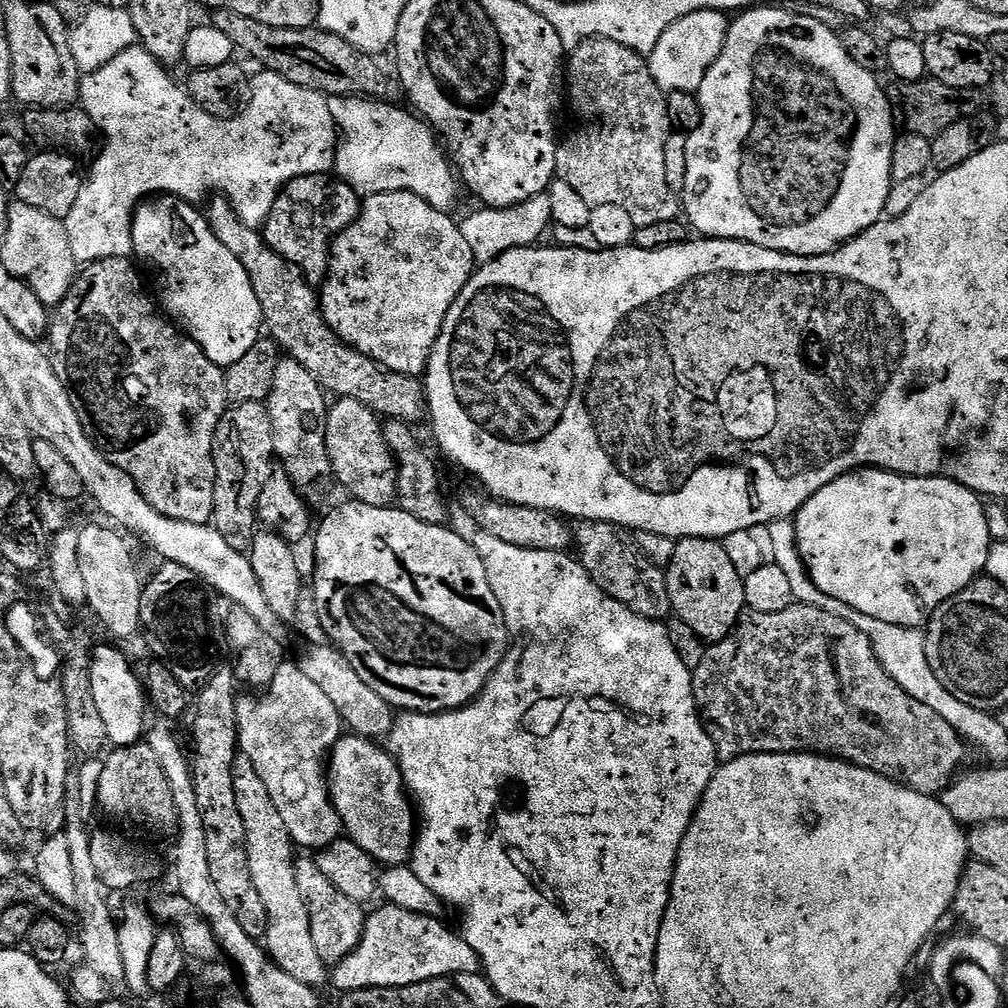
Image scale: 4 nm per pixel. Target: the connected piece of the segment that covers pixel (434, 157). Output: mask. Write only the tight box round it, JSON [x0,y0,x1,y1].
[328,96,458,209]

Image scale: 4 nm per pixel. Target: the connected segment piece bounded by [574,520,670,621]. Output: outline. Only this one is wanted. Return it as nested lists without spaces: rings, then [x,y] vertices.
[[[581,520],[574,528],[574,552],[580,564],[601,590],[610,598],[622,602],[634,614],[647,620],[659,621],[660,615],[669,611],[670,605],[664,591],[664,577],[640,569],[639,555],[619,536],[617,525],[604,524],[600,520]]]

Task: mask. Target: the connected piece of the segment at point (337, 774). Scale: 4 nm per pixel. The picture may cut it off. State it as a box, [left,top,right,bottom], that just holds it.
[326,734,414,866]

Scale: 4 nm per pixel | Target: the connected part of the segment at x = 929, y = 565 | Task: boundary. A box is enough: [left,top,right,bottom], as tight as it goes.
[794,468,990,629]

